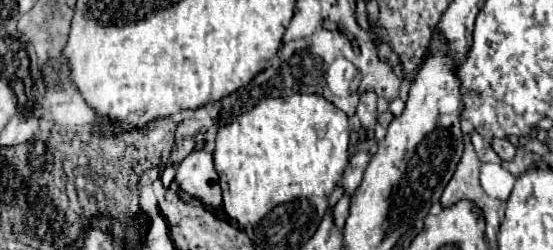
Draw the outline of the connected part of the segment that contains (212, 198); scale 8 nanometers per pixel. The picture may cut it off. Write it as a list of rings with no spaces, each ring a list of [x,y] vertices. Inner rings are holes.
[[[192,151],[176,169],[174,181],[184,193],[202,201],[210,211],[222,205],[222,191],[218,173],[214,171],[214,159],[208,151]]]

